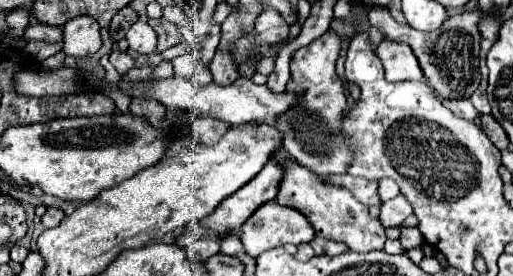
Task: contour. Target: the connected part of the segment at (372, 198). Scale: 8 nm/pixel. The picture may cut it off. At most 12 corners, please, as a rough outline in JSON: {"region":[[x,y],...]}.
{"region":[[330,174],[324,180],[344,186],[366,208],[380,208],[376,180],[350,174]]}

